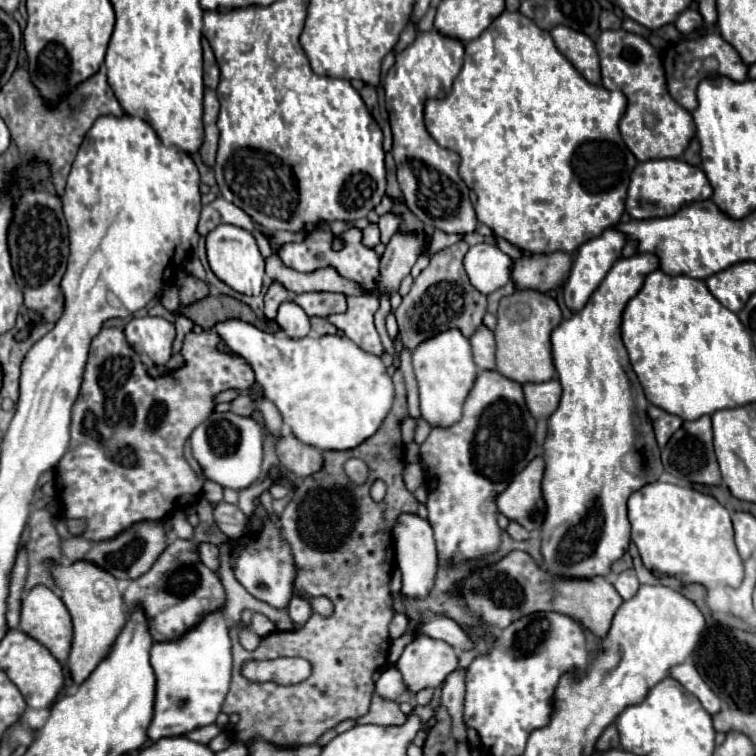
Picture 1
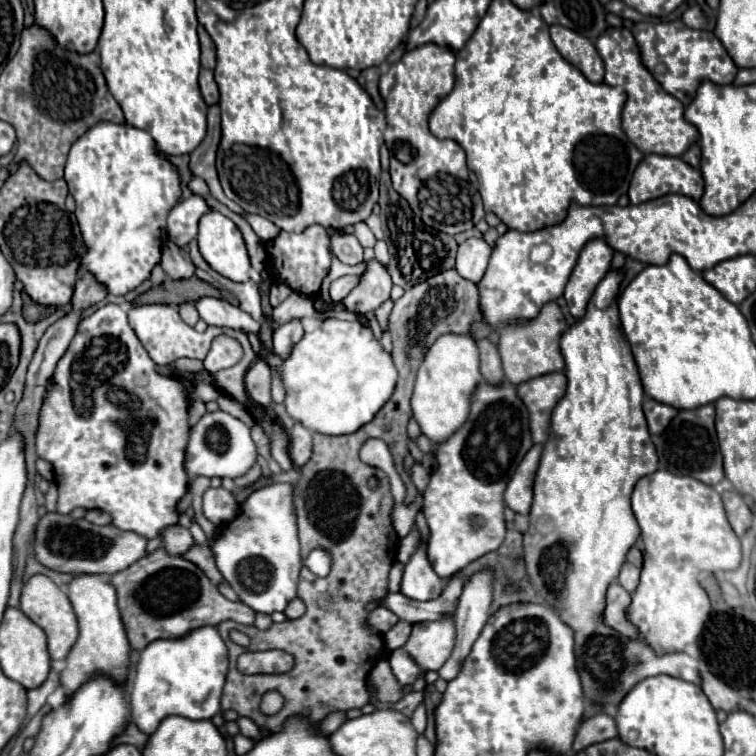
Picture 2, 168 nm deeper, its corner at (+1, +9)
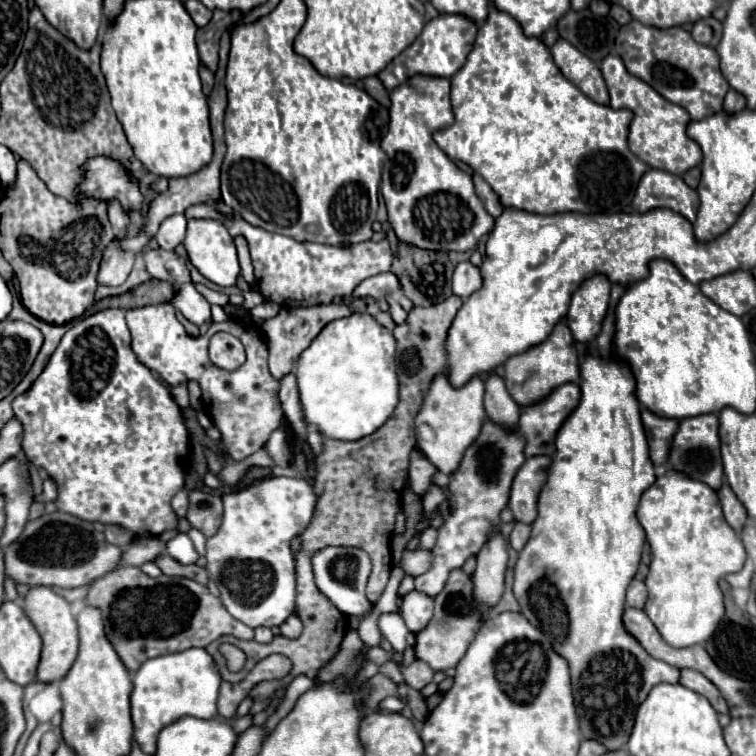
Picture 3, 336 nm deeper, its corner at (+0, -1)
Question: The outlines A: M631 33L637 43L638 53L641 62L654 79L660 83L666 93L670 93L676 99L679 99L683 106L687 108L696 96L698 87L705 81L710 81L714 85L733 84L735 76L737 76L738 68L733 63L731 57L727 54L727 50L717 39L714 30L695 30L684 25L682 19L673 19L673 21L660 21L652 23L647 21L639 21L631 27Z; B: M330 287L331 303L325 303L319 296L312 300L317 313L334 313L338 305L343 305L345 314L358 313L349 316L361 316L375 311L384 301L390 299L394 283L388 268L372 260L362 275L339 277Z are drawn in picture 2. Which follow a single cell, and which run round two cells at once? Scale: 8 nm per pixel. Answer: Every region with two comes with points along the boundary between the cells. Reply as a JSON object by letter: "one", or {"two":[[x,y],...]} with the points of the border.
{"A":"one","B":{"two":[[362,275],[358,283],[346,295],[338,300],[332,300]]}}

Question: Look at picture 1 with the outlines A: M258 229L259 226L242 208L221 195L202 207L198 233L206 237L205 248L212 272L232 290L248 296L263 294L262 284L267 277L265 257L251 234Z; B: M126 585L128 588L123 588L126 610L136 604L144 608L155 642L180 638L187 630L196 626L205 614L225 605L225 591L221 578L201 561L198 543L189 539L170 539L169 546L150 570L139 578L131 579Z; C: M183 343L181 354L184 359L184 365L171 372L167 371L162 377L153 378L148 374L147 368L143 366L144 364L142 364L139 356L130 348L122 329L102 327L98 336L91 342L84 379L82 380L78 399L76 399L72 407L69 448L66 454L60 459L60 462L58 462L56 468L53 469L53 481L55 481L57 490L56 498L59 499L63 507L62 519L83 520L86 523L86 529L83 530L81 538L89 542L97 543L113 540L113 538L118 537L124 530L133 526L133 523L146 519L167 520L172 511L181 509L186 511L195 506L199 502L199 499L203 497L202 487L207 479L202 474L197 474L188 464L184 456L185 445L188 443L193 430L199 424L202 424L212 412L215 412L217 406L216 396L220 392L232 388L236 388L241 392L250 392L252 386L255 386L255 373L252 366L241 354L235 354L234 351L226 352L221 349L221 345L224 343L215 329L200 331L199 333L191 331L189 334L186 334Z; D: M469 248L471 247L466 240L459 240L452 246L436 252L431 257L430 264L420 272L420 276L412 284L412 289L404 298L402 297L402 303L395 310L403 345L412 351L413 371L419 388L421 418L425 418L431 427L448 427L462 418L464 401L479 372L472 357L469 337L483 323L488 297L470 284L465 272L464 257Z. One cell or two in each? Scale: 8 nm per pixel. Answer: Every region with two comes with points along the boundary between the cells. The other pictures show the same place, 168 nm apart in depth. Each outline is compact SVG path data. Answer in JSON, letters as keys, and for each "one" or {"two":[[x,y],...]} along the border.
{"A":{"two":[[250,232],[237,225],[222,223],[216,225],[206,236]]},"B":"one","C":"one","D":{"two":[[468,337],[457,327],[451,327],[424,338],[413,351]]}}

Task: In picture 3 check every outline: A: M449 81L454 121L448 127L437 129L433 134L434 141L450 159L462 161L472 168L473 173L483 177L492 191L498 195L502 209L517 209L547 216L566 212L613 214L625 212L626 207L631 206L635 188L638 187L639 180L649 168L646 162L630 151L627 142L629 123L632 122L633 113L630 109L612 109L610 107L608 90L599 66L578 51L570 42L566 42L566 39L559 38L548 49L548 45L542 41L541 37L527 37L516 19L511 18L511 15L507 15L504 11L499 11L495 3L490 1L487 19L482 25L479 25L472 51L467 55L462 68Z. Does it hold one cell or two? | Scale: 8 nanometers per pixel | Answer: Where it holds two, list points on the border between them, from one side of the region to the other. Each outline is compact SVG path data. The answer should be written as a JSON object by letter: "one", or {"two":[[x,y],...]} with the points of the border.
{"A":{"two":[[550,49],[551,57],[557,68],[575,86],[595,102],[608,105]]}}

